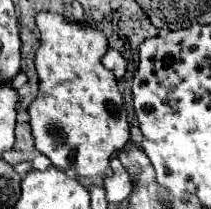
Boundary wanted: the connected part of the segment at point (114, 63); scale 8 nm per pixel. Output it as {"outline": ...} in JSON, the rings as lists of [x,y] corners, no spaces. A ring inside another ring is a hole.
{"outline":[[[108,49],[106,55],[102,57],[102,65],[114,73],[116,79],[122,79],[122,75],[126,73],[126,59],[116,51],[116,49]]]}

